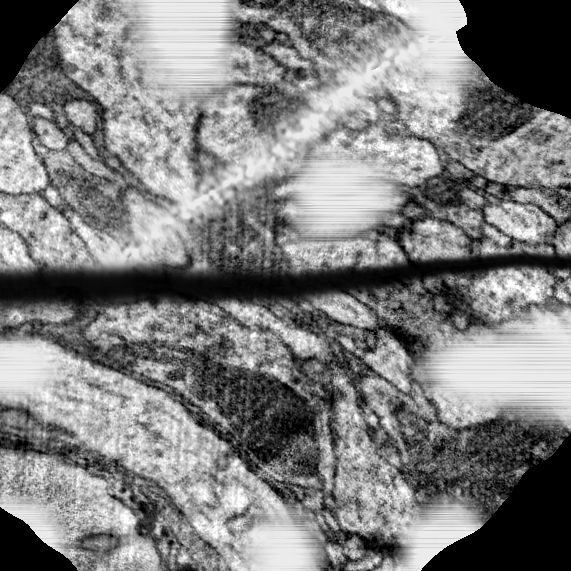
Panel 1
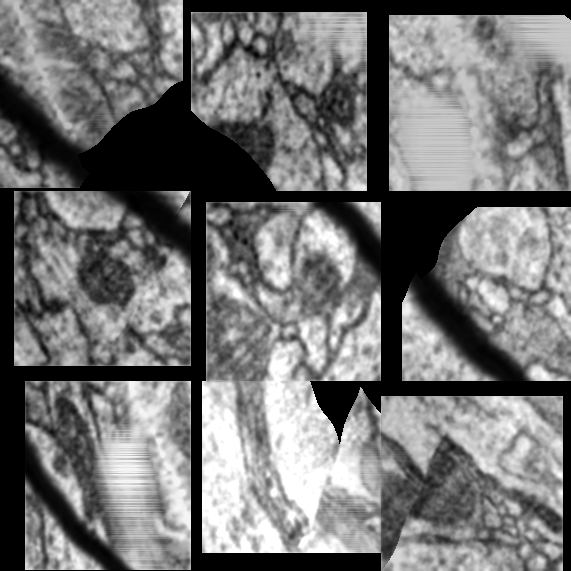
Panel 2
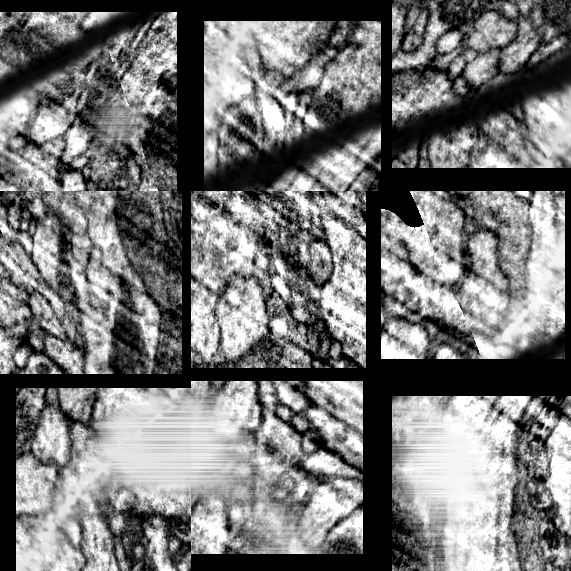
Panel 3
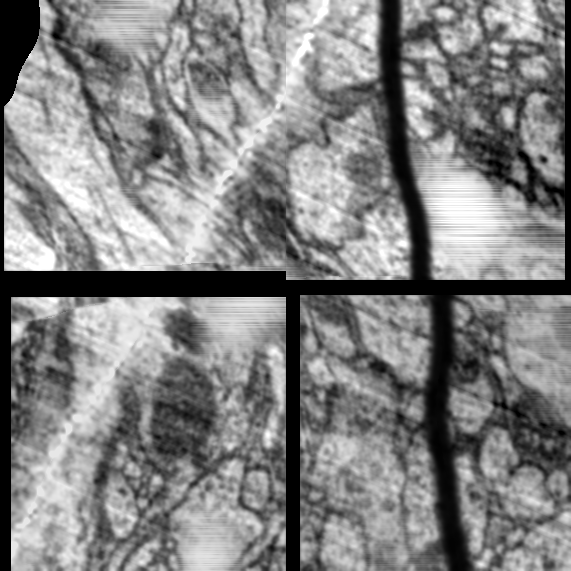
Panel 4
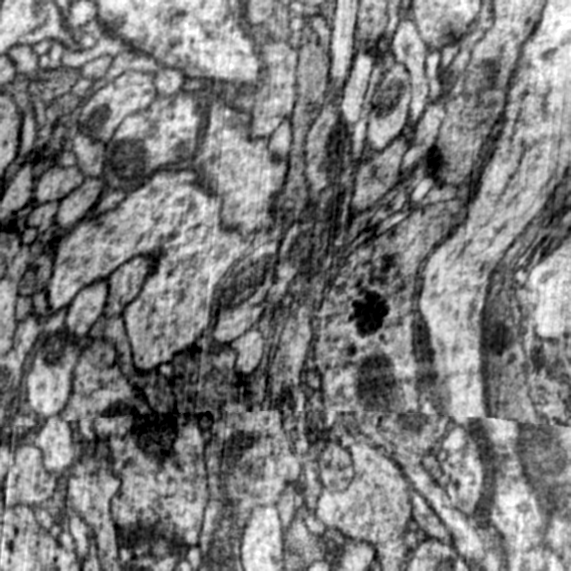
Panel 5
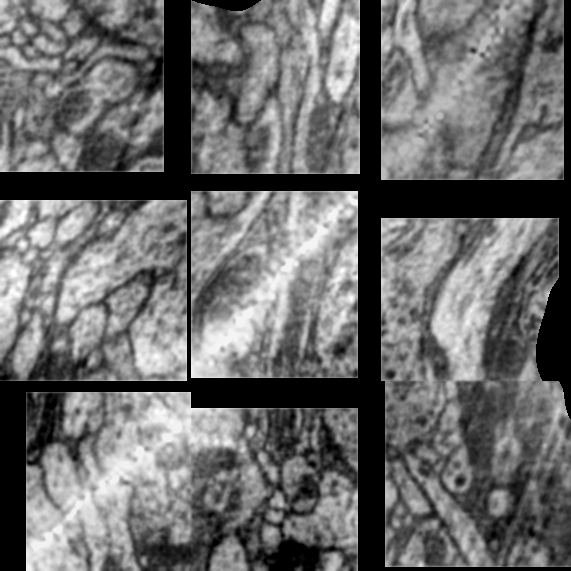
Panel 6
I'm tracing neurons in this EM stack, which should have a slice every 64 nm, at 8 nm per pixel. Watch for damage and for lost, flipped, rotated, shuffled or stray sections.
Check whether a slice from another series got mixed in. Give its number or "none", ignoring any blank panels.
none

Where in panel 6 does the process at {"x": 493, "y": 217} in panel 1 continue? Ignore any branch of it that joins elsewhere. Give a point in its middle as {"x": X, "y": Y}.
{"x": 60, "y": 467}

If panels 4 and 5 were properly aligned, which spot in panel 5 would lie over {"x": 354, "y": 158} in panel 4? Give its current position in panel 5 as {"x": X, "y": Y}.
{"x": 227, "y": 159}

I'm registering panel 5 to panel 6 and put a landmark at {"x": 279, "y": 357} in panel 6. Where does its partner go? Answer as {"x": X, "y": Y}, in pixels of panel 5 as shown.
{"x": 280, "y": 368}

